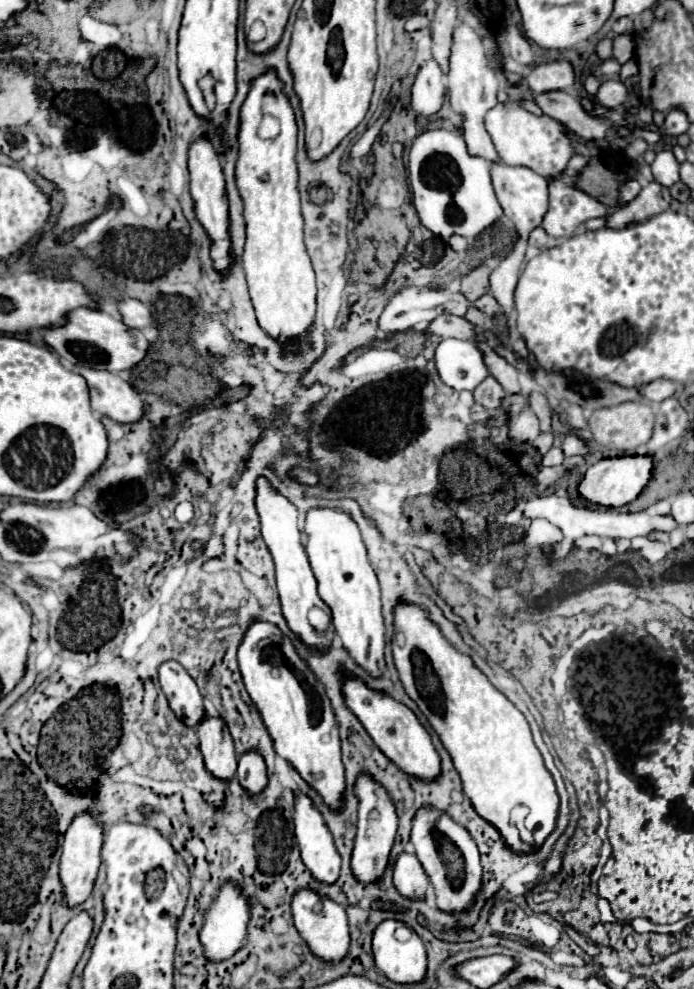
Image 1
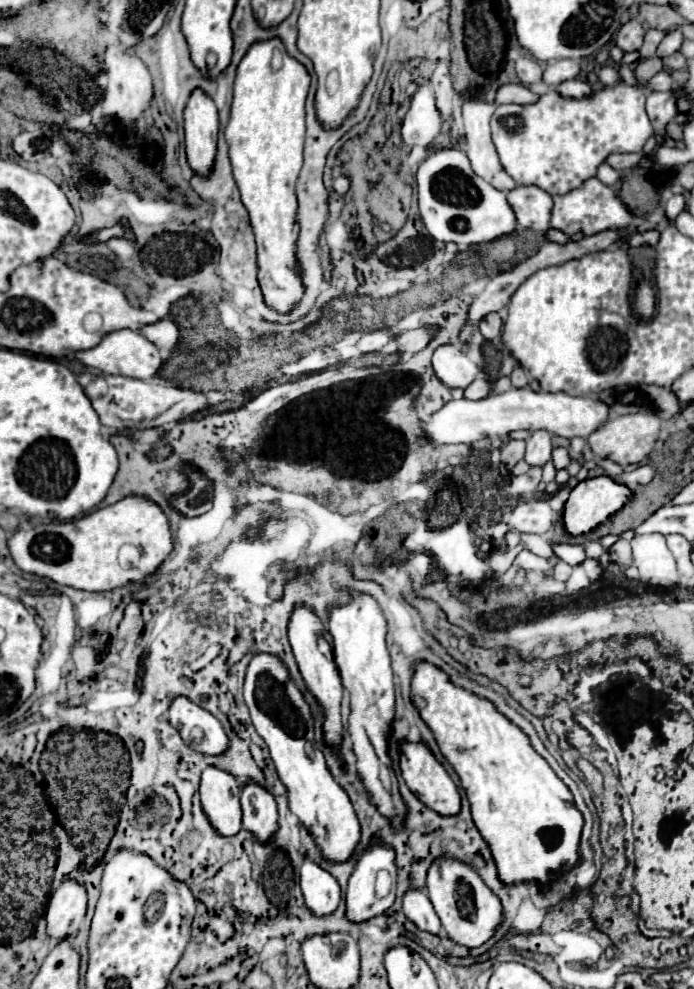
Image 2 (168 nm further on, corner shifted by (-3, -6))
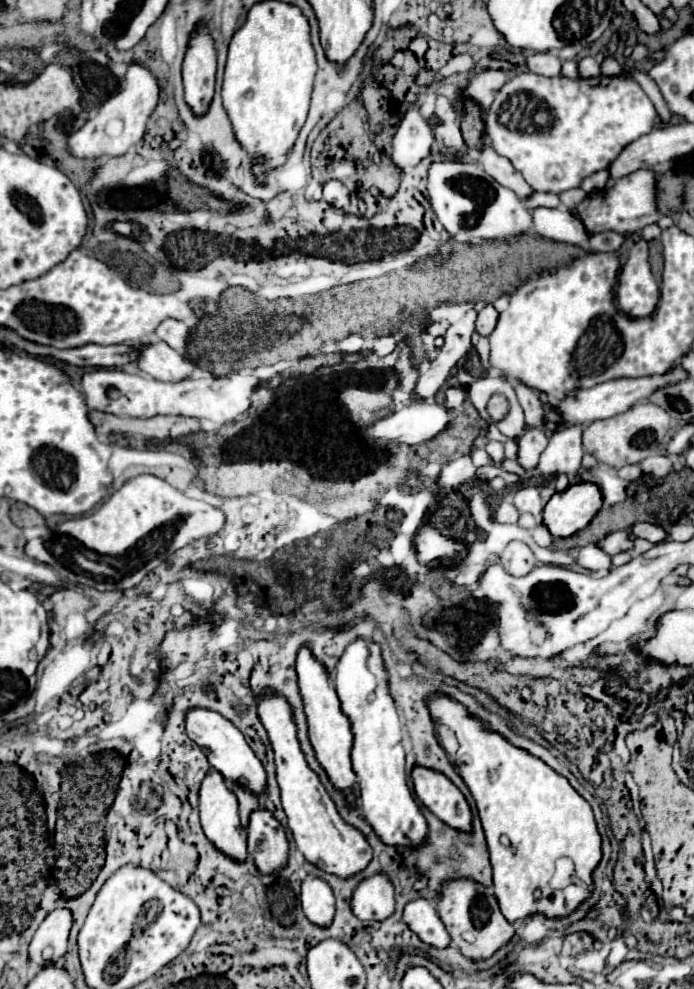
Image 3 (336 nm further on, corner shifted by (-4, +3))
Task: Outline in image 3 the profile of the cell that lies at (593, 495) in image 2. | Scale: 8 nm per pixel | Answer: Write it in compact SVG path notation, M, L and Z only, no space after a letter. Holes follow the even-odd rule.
M587 481L571 485L549 499L543 509L543 525L553 537L571 537L589 525L601 505L603 497L597 485Z

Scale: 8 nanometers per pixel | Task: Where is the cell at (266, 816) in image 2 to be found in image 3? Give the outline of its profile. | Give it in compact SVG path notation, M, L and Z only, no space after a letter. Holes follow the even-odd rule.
M257 809L251 813L249 823L249 839L247 849L255 861L255 867L261 873L275 873L275 869L283 869L287 865L289 843L281 823L265 809Z

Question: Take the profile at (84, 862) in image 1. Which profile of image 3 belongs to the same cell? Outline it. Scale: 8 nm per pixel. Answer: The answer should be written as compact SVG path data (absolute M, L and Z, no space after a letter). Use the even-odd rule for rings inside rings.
M55 909L39 925L29 945L29 963L41 967L45 963L57 963L67 951L67 937L71 929L71 911Z

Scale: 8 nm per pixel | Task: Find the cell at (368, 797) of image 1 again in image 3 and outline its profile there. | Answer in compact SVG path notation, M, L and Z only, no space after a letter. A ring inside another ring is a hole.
M385 875L365 879L353 893L353 913L363 921L385 921L395 913L393 885Z

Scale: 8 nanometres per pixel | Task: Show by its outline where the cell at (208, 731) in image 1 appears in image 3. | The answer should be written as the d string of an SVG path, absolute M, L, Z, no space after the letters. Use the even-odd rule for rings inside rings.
M217 771L203 779L201 793L199 793L199 813L201 813L203 831L205 831L207 839L215 845L215 849L233 861L245 861L247 859L247 831L241 825L239 815L237 815L237 799L225 787L225 781L223 781L221 773L217 773Z

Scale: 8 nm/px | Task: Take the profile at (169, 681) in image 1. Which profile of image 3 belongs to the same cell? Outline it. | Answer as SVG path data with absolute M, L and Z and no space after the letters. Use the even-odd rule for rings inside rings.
M191 709L187 713L185 725L187 725L187 735L201 747L201 751L205 753L209 765L215 771L223 773L225 781L237 783L237 785L249 789L257 797L265 795L265 791L267 791L267 773L265 773L261 761L257 759L257 755L253 753L253 749L247 745L241 731L231 721L227 721L223 715L219 715L215 711Z

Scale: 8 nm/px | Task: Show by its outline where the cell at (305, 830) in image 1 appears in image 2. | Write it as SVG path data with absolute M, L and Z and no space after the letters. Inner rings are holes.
M304 856L300 868L300 886L302 886L306 906L316 916L332 914L338 908L340 902L338 880L308 856Z

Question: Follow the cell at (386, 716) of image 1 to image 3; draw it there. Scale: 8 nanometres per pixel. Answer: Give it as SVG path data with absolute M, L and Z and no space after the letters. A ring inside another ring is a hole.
M425 767L413 769L415 793L419 801L445 825L459 833L471 833L471 809L463 793L443 775Z

